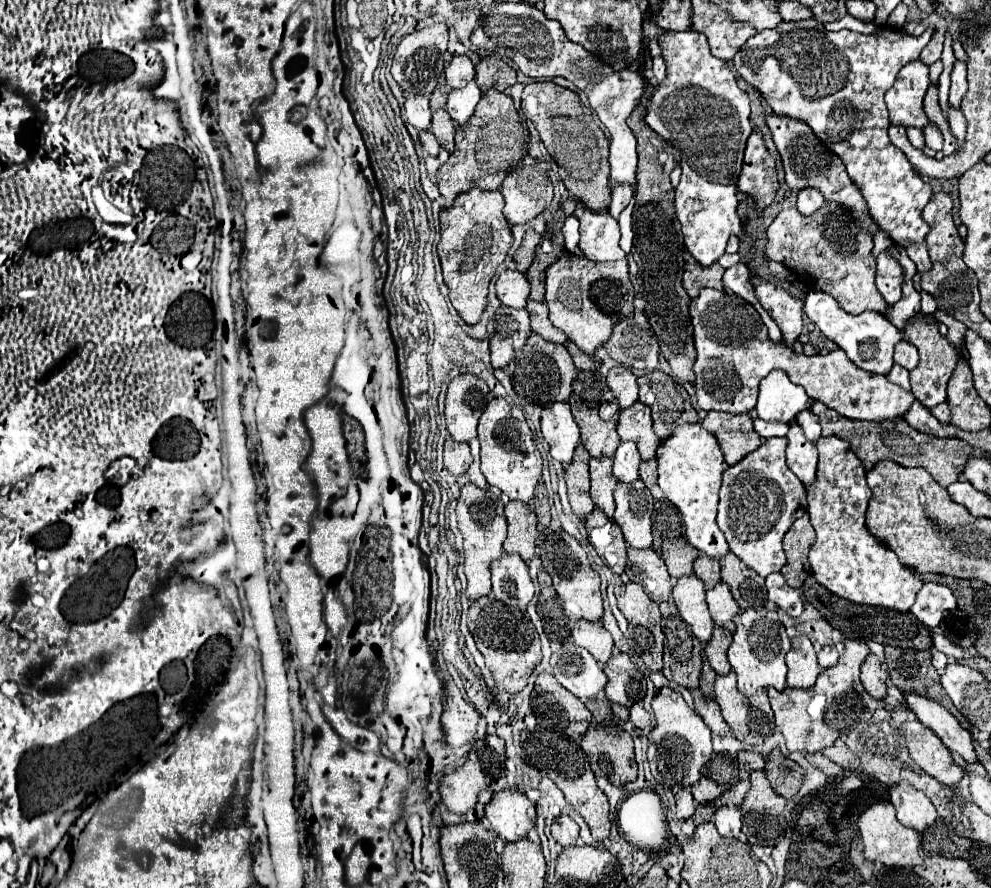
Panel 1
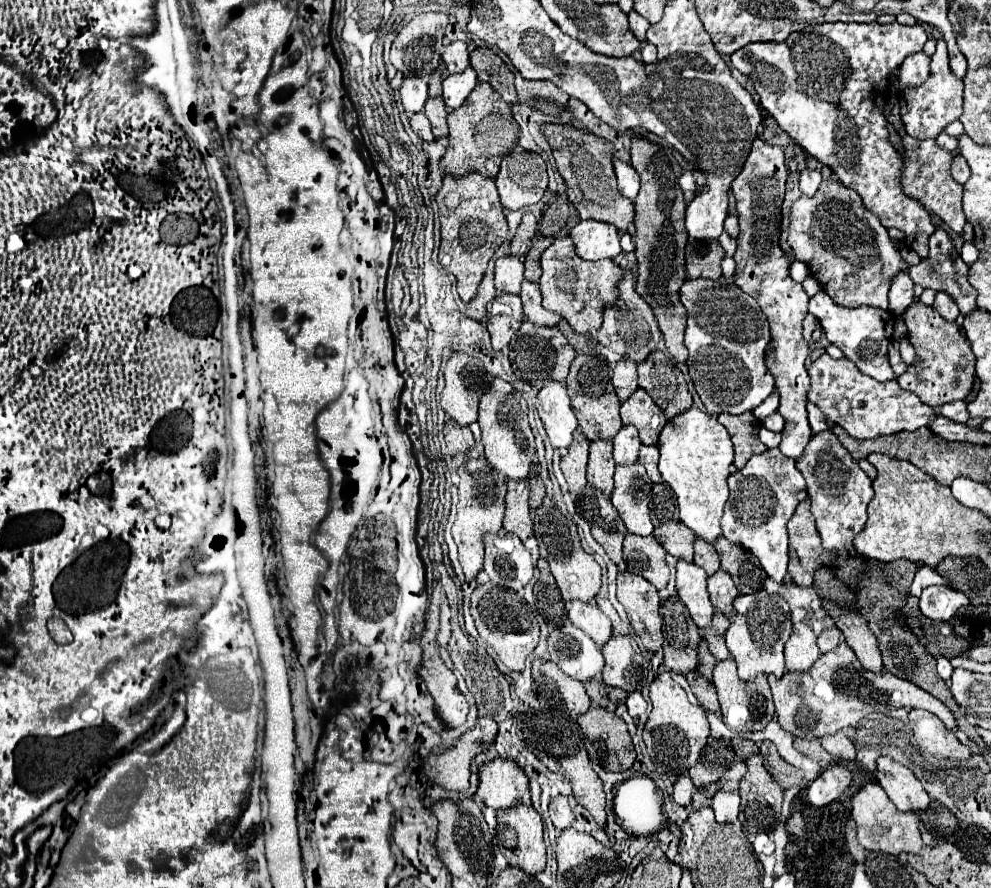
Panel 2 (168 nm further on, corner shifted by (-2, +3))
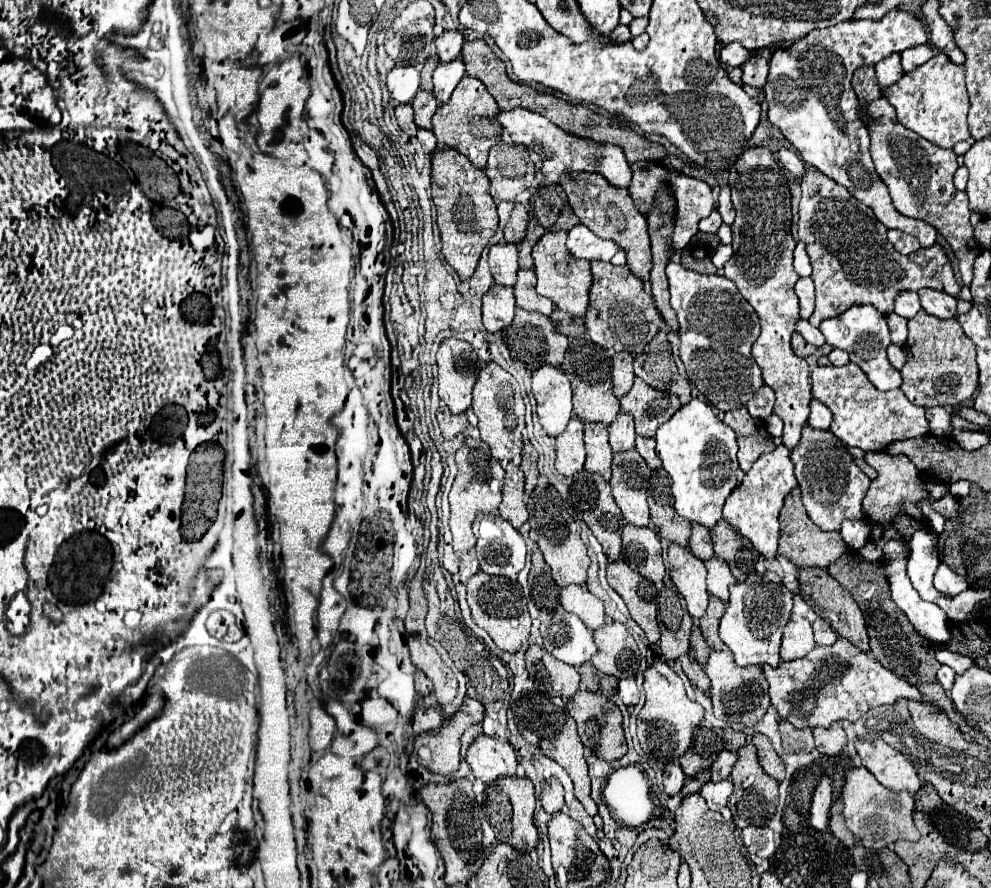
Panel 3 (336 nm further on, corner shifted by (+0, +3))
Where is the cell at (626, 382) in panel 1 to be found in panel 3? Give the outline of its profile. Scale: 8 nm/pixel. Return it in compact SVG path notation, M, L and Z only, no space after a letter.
M627 351L615 353L613 355L613 367L611 367L611 375L613 375L613 393L621 399L625 393L629 393L635 373L633 373L633 355Z

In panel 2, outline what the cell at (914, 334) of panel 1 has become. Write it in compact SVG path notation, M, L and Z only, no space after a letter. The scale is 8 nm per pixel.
M923 303L911 305L905 311L907 339L917 351L917 361L897 379L907 391L913 391L925 405L941 407L957 399L965 399L973 387L975 357L971 353L969 341L961 335L959 325L941 319L941 315Z

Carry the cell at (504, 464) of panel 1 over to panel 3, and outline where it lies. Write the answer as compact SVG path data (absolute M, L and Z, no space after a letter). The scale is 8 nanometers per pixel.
M495 361L487 363L473 387L473 411L479 417L481 439L491 447L491 455L501 461L513 461L523 449L523 429L525 429L525 405L521 389L511 373L501 369Z

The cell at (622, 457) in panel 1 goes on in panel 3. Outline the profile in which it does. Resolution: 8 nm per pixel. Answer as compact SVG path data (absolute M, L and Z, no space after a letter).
M617 413L615 421L609 425L609 445L613 447L613 451L635 447L635 429L631 413Z

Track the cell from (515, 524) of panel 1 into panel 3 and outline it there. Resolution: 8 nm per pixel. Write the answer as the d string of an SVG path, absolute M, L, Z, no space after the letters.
M519 465L505 467L505 483L503 483L503 501L499 505L499 513L507 519L515 529L519 529L527 519L527 507L523 499L523 471Z

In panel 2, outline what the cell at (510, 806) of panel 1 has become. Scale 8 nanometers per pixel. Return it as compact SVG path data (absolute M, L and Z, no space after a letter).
M495 759L479 769L477 799L495 809L505 811L519 805L529 791L529 779L517 763L507 759Z

